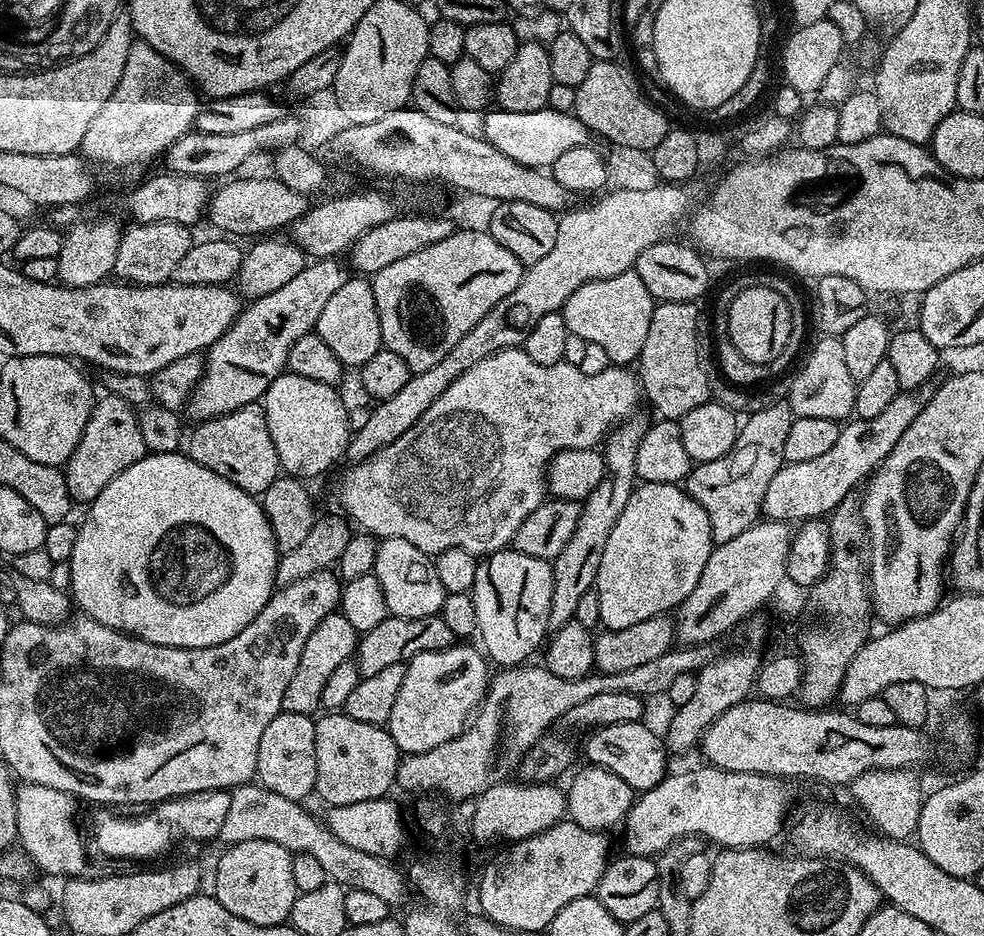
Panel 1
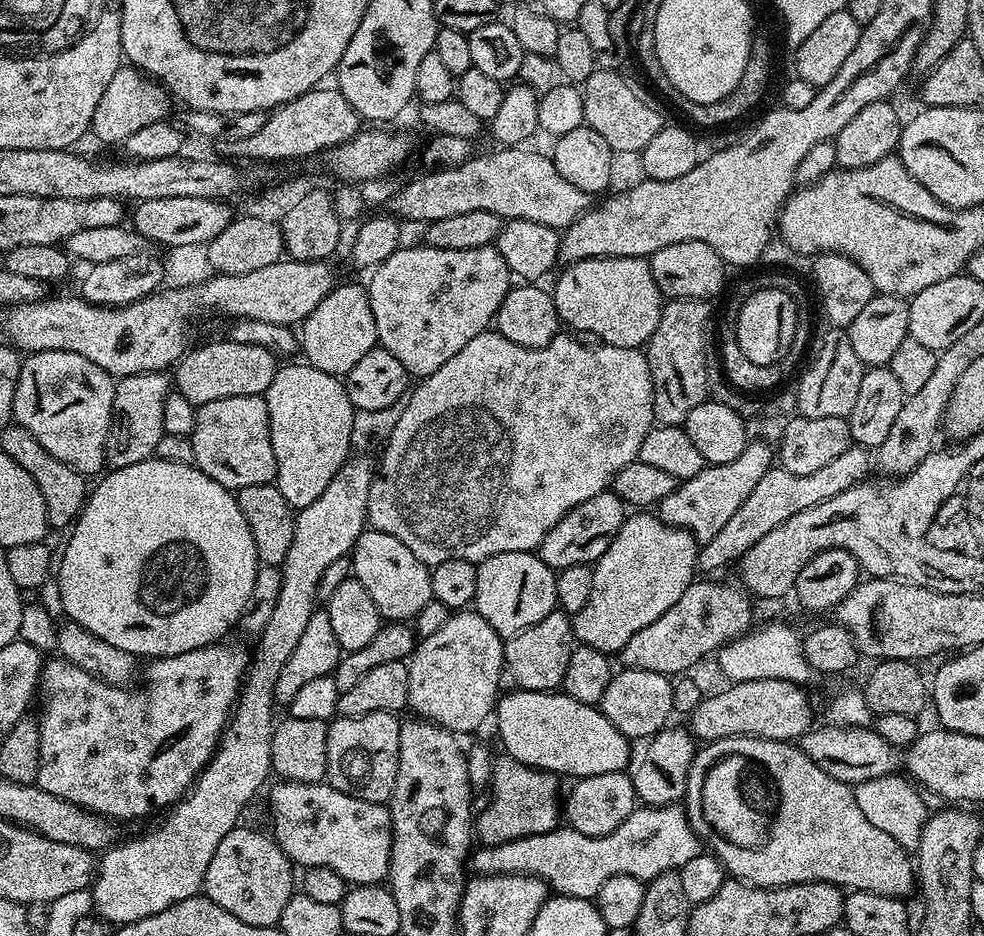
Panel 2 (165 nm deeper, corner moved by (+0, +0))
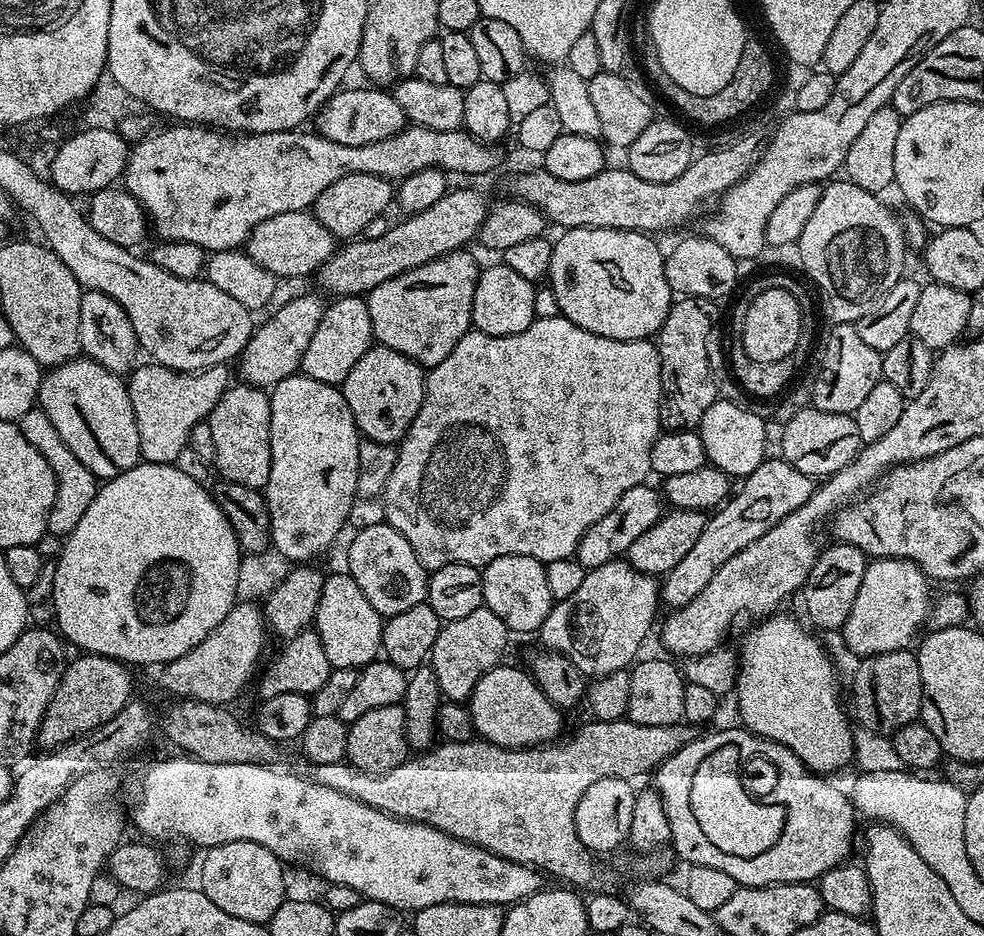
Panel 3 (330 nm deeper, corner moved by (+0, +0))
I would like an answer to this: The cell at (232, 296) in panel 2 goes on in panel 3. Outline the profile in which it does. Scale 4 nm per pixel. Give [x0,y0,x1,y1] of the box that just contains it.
[318,187,490,297]

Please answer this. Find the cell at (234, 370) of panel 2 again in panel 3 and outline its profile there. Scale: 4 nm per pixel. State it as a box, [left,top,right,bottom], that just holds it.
[238,292,326,390]

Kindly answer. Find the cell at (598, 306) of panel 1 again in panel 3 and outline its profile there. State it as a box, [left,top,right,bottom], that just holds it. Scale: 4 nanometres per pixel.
[547,228,674,340]

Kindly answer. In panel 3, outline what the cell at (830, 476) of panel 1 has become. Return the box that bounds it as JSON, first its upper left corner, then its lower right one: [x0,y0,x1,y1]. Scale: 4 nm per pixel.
[660,458,817,610]

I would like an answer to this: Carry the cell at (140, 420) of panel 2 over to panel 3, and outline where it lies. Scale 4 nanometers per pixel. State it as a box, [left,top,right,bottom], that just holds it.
[126,362,230,464]

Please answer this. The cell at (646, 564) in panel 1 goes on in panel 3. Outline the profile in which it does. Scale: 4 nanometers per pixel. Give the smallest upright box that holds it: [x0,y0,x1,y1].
[538,559,661,678]

